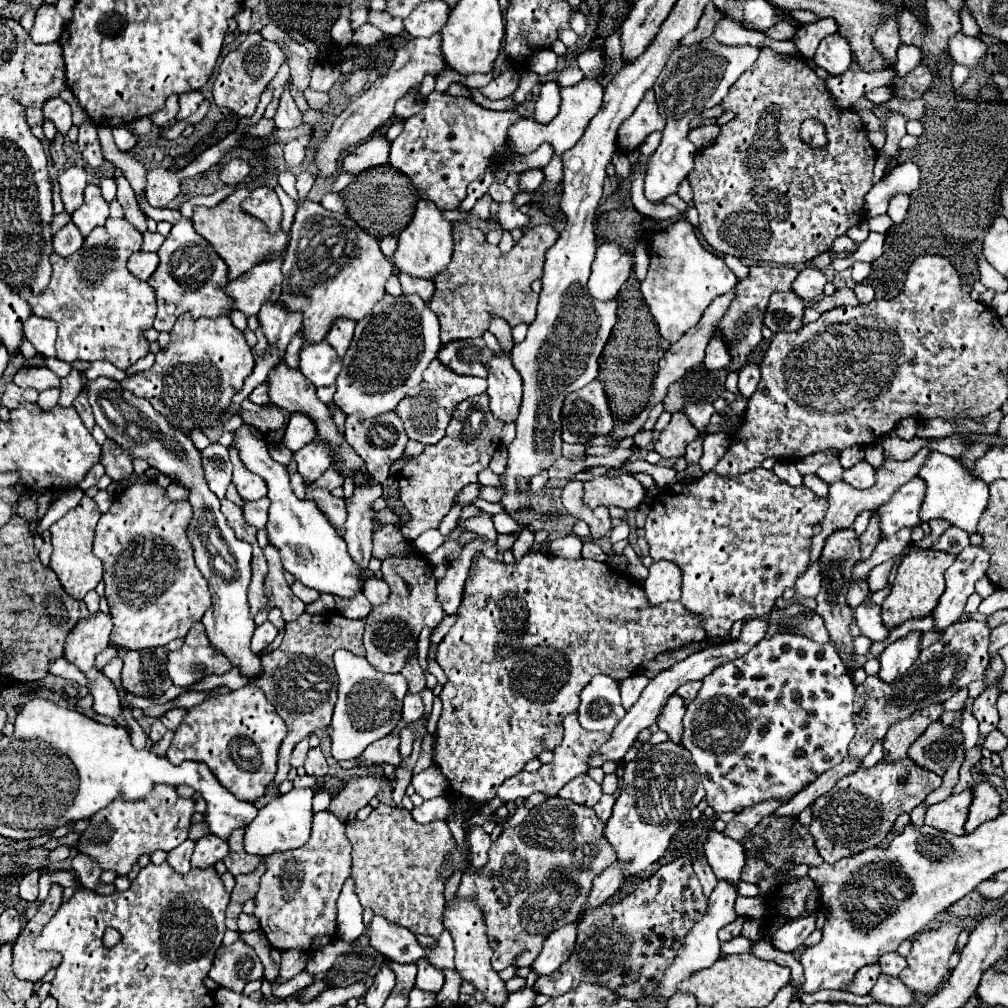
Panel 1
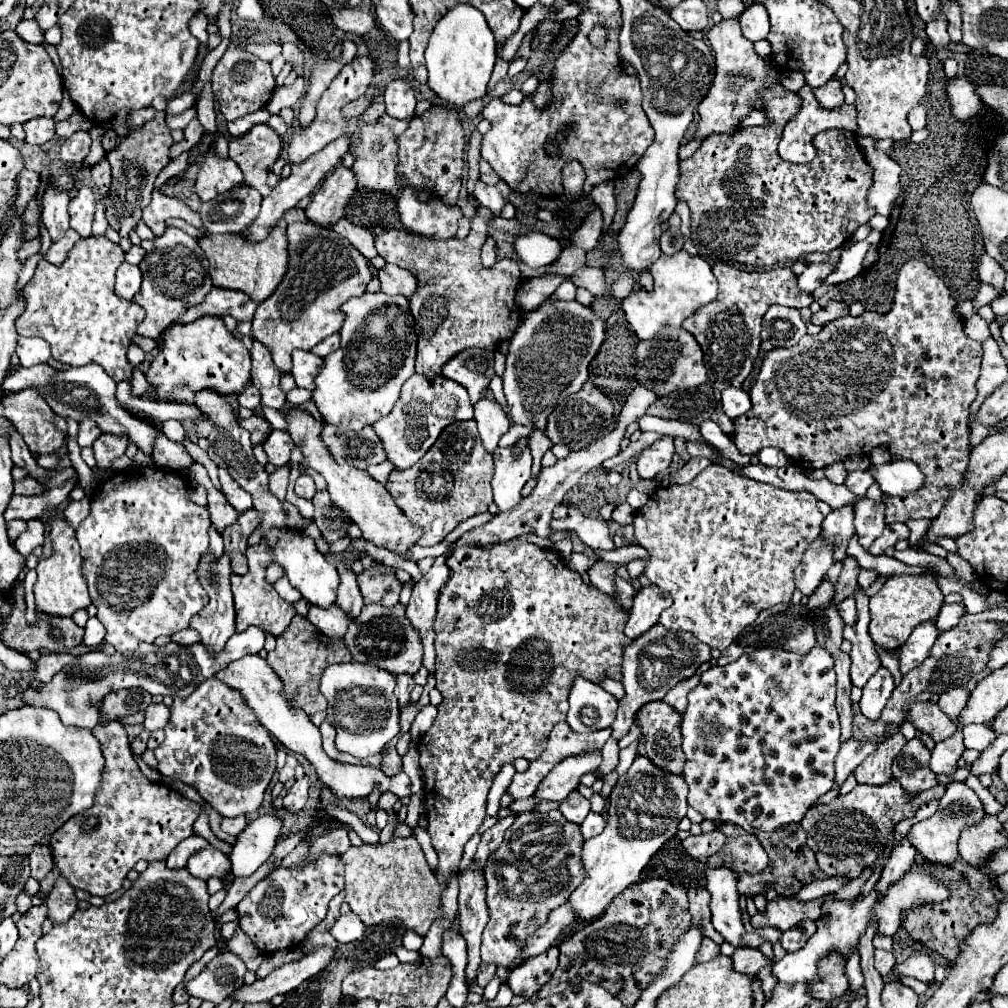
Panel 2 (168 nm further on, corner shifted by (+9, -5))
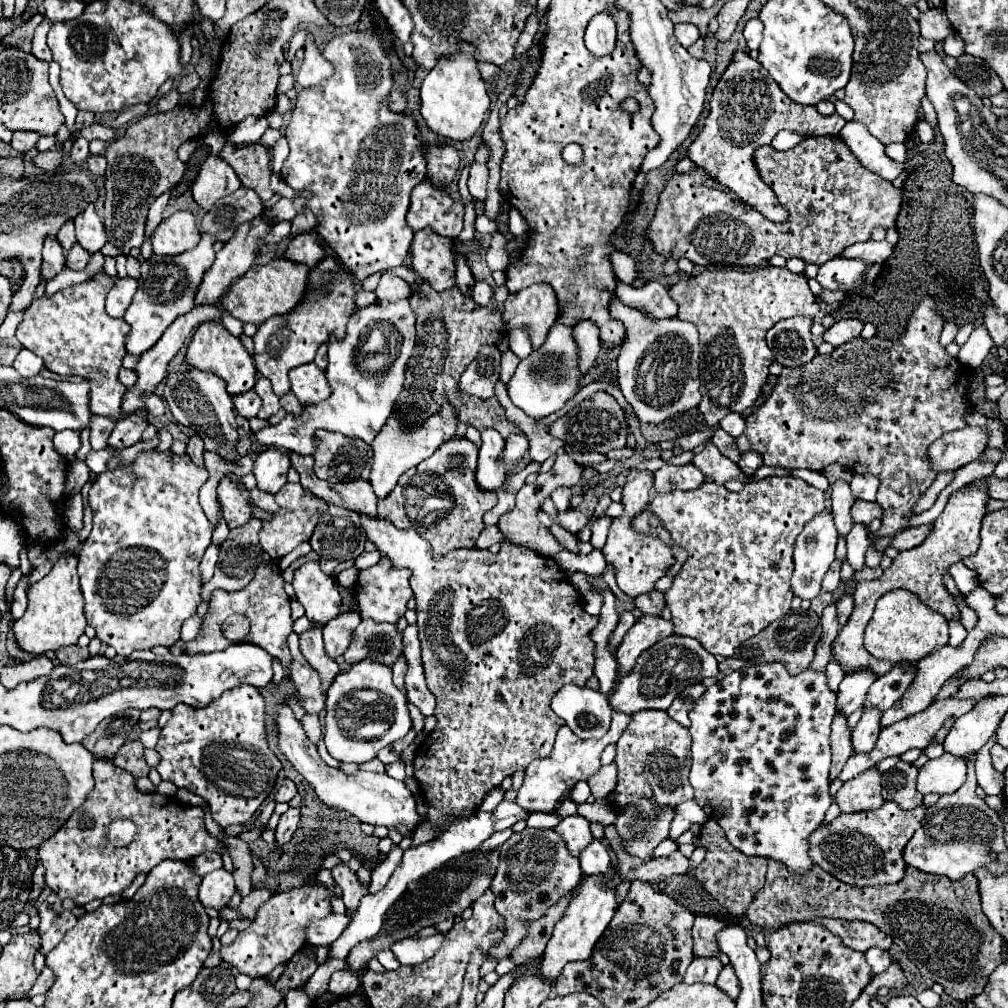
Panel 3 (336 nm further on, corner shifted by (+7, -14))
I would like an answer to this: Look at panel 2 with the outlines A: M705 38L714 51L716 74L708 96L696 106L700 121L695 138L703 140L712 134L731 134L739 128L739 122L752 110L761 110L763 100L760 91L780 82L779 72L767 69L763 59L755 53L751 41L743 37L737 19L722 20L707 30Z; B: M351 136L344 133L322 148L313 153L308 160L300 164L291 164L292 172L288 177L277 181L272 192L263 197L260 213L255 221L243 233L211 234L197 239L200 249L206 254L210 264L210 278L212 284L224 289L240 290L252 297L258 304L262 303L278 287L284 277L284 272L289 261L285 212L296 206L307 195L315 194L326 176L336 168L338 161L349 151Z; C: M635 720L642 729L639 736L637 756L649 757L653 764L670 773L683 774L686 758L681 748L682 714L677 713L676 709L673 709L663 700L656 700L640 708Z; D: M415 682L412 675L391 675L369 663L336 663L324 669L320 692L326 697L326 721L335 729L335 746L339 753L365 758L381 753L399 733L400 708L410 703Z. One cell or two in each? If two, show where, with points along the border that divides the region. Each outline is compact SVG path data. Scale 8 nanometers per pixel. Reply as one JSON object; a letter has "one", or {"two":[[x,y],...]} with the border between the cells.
{"A":"one","B":{"two":[[282,215],[262,240],[251,240],[242,233]]},"C":"one","D":{"two":[[396,676],[393,693],[399,708]]}}

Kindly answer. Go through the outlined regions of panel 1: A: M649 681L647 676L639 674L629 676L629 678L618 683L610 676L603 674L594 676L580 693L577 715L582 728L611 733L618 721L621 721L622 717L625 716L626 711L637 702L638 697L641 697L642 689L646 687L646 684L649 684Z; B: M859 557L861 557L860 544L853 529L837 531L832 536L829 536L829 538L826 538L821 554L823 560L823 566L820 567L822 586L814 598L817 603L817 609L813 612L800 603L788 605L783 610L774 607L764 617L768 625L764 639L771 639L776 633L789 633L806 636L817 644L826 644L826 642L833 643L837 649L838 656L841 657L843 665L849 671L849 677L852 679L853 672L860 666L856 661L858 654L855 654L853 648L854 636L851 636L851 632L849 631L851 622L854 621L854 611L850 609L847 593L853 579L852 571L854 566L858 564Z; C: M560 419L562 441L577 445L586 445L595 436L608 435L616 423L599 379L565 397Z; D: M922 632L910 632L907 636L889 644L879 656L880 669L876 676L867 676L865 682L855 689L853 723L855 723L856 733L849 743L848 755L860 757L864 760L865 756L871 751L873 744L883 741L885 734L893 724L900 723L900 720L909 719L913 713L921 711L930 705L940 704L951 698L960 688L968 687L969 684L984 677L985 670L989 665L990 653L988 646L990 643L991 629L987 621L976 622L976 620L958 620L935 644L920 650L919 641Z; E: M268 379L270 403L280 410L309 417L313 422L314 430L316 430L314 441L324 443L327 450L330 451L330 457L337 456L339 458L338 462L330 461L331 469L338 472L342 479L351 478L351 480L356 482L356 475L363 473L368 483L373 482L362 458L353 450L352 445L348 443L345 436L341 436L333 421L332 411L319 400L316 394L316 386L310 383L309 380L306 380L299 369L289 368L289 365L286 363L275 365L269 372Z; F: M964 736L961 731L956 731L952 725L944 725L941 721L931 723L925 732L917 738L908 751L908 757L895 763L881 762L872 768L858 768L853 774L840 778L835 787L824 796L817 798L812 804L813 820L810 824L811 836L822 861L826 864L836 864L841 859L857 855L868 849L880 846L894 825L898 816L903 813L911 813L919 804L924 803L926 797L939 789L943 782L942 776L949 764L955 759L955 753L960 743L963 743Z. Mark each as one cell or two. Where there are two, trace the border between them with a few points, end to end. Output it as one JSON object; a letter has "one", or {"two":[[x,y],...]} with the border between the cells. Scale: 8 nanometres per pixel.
{"A":{"two":[[618,683],[621,704],[626,710]]},"B":{"two":[[815,611],[828,631],[830,641]]},"C":"one","D":{"two":[[920,650],[907,669],[890,683],[886,683],[876,676]]},"E":"one","F":{"two":[[908,756],[917,766],[932,771],[941,777]]}}

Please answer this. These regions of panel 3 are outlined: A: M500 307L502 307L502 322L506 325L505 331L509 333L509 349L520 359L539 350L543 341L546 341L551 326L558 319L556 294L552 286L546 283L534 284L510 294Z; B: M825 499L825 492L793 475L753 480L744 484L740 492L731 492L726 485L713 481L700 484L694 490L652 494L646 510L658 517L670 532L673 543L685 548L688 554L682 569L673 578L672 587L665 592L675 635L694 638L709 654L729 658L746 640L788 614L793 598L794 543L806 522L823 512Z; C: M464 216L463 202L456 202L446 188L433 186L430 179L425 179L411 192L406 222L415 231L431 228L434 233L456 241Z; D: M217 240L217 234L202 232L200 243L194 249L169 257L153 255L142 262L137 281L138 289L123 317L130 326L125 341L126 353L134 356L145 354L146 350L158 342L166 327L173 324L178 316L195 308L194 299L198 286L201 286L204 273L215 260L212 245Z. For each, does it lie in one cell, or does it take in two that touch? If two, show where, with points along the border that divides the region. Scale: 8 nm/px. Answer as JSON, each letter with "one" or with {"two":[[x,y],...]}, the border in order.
{"A":{"two":[[508,332],[512,328],[523,329],[533,350]]},"B":"one","C":"one","D":"one"}

